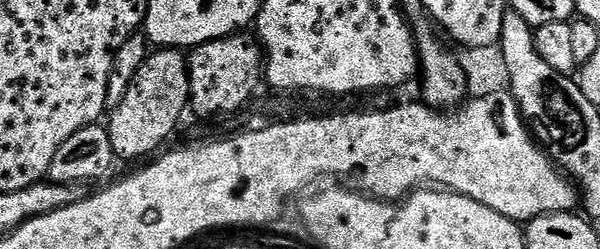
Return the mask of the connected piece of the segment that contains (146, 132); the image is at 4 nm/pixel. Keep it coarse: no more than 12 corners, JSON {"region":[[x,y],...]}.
{"region":[[153,50],[106,119],[117,160],[159,152],[189,110],[185,52]]}

